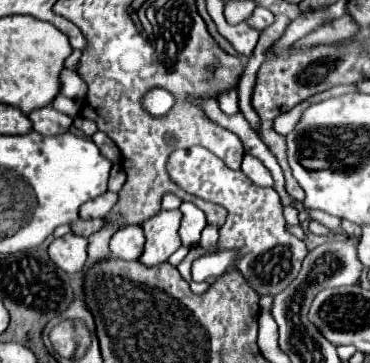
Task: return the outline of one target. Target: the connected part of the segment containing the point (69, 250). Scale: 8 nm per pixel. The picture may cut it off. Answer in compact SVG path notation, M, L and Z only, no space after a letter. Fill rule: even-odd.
M67 233L49 245L49 257L65 273L79 273L87 261L87 239Z

